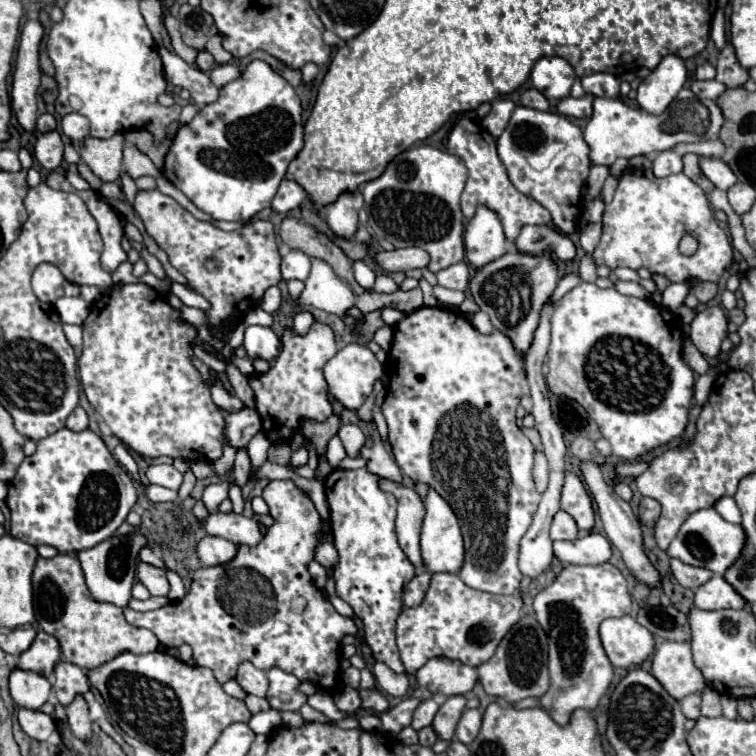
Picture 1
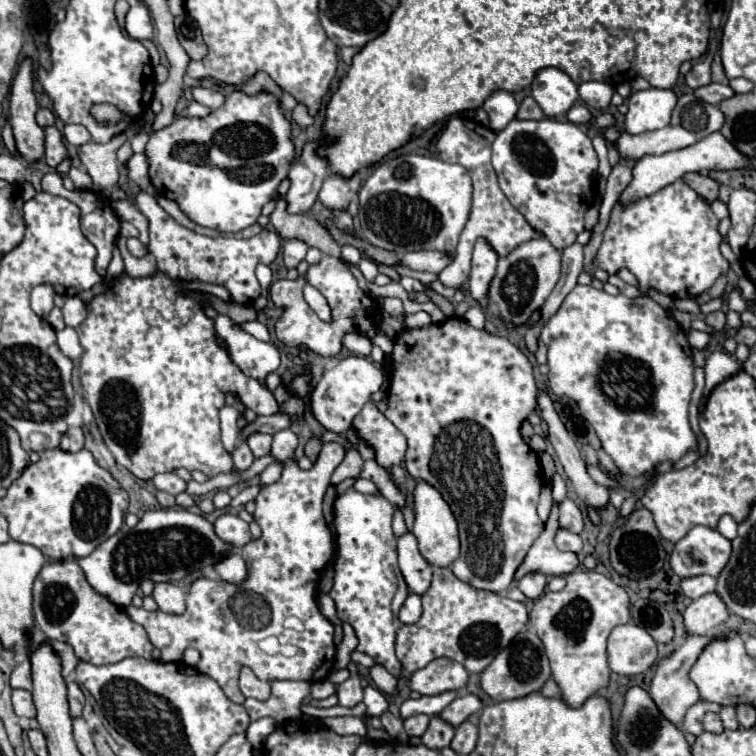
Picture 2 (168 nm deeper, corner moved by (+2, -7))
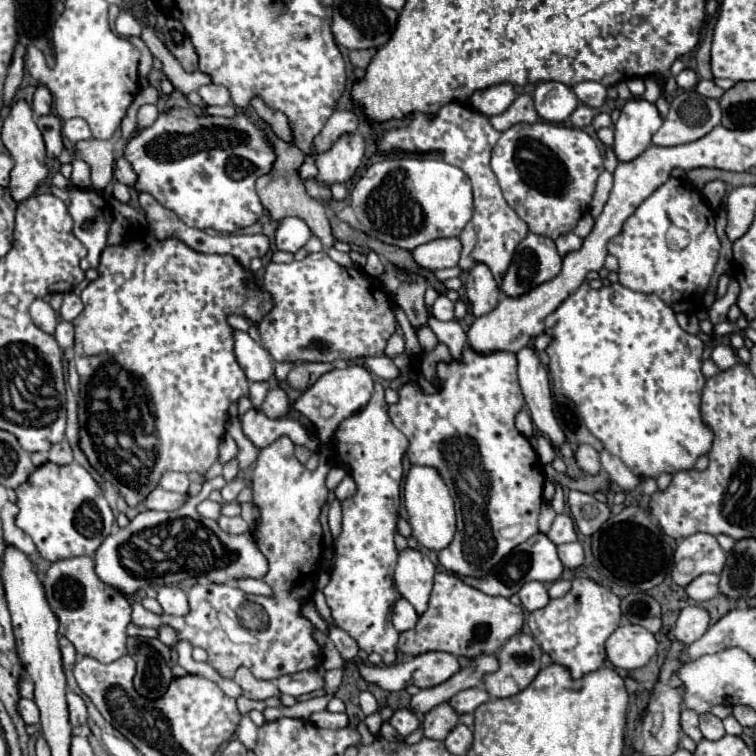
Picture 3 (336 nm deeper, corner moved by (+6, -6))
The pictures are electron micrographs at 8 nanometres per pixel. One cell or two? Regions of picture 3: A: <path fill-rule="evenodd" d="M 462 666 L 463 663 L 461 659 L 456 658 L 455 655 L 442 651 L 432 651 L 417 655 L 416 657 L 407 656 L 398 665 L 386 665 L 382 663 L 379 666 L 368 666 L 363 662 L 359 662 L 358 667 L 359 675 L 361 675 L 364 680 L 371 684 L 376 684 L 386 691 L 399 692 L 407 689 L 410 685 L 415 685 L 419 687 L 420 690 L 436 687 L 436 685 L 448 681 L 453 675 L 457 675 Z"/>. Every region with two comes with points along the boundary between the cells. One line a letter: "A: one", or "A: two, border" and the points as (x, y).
A: one

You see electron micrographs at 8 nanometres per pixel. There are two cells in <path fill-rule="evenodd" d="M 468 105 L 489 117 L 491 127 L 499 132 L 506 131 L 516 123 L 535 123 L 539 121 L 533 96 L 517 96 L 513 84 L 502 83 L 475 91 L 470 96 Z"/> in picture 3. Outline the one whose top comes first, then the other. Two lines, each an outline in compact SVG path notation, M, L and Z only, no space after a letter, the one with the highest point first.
M502 83L475 91L470 96L468 105L476 111L490 117L501 115L517 98L513 84Z
M520 94L504 113L489 117L491 127L494 127L499 132L506 131L516 123L535 123L535 121L539 120L533 96L529 94Z

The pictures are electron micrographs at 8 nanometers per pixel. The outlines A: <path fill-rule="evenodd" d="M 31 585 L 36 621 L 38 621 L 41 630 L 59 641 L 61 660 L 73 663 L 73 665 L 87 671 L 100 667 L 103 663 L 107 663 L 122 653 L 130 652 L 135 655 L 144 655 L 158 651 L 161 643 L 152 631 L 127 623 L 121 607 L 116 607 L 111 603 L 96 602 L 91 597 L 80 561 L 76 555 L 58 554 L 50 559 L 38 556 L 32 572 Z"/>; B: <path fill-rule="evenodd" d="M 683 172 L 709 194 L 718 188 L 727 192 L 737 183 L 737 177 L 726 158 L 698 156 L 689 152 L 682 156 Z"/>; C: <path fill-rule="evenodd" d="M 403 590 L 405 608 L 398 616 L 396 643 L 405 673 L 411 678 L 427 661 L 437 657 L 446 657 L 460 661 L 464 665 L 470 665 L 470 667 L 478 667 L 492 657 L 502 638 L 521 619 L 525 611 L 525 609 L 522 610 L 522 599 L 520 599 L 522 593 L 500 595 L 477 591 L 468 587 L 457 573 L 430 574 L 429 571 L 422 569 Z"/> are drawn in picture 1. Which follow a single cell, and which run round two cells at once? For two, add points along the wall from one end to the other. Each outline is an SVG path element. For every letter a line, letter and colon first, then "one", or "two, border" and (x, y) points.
A: one
B: two, border (699, 156), (698, 165), (701, 172), (715, 187)
C: two, border (432, 574), (421, 601), (416, 606), (405, 607)

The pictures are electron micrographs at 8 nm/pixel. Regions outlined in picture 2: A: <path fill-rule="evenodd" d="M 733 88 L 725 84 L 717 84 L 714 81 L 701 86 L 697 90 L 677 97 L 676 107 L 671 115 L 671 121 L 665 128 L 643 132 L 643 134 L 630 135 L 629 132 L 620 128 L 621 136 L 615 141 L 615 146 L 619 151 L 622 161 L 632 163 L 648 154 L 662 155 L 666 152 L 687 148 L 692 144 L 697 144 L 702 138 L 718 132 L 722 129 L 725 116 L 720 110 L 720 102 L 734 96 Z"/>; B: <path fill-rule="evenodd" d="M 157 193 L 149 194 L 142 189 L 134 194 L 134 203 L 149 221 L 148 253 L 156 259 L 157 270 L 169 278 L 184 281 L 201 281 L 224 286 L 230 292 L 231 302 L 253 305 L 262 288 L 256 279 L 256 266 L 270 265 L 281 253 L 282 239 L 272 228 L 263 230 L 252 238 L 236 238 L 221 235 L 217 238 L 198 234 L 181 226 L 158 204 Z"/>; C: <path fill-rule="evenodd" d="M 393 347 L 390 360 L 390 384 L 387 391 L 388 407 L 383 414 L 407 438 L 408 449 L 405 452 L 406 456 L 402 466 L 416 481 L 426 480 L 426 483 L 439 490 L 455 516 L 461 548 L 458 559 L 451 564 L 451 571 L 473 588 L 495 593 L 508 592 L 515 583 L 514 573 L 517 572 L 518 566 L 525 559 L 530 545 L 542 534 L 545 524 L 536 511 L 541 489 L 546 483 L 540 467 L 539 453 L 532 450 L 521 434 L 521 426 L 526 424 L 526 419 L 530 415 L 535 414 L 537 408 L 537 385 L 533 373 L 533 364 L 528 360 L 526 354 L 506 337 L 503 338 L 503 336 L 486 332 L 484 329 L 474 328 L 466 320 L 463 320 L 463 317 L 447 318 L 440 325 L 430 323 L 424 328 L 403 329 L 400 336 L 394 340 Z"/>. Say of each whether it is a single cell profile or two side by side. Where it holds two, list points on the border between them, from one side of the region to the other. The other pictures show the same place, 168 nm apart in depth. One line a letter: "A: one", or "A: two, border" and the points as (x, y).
A: two, border (692, 92), (698, 98), (718, 105)
B: one
C: one

